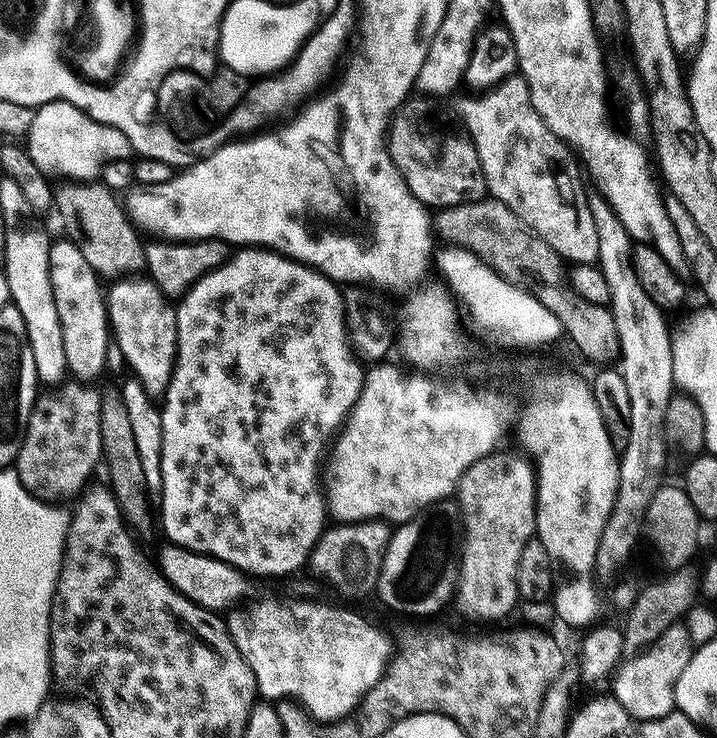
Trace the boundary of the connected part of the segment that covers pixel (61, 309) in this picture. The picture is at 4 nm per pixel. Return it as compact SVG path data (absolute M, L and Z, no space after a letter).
M67 238L52 240L50 246L50 286L54 290L54 306L58 310L58 322L62 322L62 346L66 346L66 362L69 373L81 382L95 381L95 376L104 372L108 364L108 344L110 348L110 325L108 323L108 301L106 288L101 277L97 276L94 266L86 262L82 250L74 246L74 242Z

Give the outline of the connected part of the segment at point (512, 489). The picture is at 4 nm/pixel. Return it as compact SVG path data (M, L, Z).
M491 452L467 468L458 485L464 524L462 520L460 582L454 600L466 615L476 620L500 620L511 614L512 607L518 604L518 558L522 555L522 546L536 535L536 470L527 455L517 452Z

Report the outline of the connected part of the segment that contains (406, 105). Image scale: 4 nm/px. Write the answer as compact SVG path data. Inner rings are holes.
M420 94L413 95L404 101L392 114L392 119L388 125L386 133L386 143L388 153L406 186L425 206L432 210L442 208L453 208L459 204L469 204L478 202L488 196L486 178L482 174L482 162L478 162L478 150L474 150L471 139L459 131L447 132L442 125L436 121L436 116L432 113L432 108L424 104L425 97Z

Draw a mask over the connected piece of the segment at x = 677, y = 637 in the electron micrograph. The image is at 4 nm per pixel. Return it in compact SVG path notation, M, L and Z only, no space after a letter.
M687 623L670 626L643 652L629 656L616 668L611 695L635 718L635 720L657 720L676 708L676 683L690 662L694 643L688 633Z

